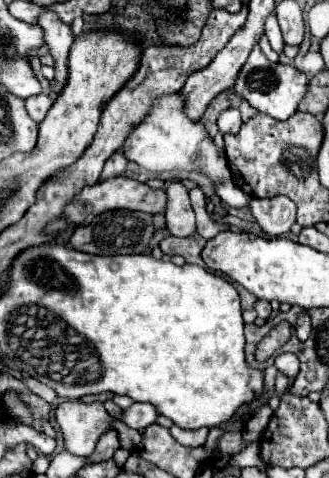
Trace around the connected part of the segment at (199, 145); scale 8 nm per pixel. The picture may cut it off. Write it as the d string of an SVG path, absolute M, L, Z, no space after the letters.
M169 95L161 97L155 107L145 115L145 119L129 133L129 139L123 143L123 153L129 161L135 161L137 165L161 173L161 171L171 171L171 169L187 169L187 171L203 171L215 185L217 185L217 195L221 197L223 203L229 207L241 209L249 207L251 197L245 195L235 183L231 181L229 165L227 159L217 153L217 147L209 139L207 131L203 125L189 121L185 113L181 111L181 99L179 95Z

